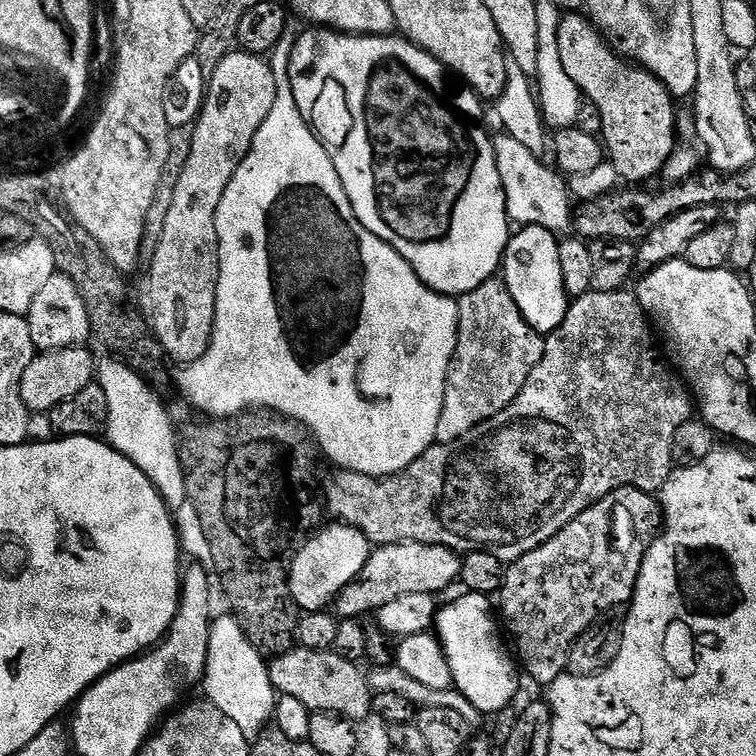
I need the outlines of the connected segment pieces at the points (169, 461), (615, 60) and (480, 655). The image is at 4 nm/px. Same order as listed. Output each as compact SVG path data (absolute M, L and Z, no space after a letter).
M122 362L118 366L119 376L103 377L102 380L106 403L110 406L107 443L130 458L130 462L150 478L169 509L177 510L183 504L185 507L189 503L188 483L184 480L184 469L180 463L177 429L172 429L172 420L163 402L152 393L153 385L127 364Z
M564 14L559 17L560 25L555 25L558 34L558 55L562 57L562 66L570 74L573 82L580 87L583 99L589 100L598 108L602 116L602 143L617 177L632 186L640 186L651 176L659 177L672 153L678 147L678 111L674 97L668 92L659 78L650 74L645 68L633 66L616 52L608 41L596 31L596 25L584 14Z
M465 591L463 595L457 600L450 601L445 608L443 605L442 611L436 617L434 632L450 662L454 688L480 712L495 714L515 701L521 680L518 675L518 664L510 655L502 636L500 641L500 636L496 633L498 620L494 615L493 601L477 592Z

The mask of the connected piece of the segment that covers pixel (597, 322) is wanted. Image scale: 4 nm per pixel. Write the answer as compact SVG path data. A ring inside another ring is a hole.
M621 290L618 292L587 292L575 297L568 305L568 313L562 326L547 333L544 342L542 362L534 366L530 378L526 378L526 386L514 398L506 410L502 410L485 424L479 424L475 430L468 432L461 440L449 444L435 443L427 448L422 455L406 470L396 472L392 476L377 478L349 472L347 470L333 471L332 481L323 485L322 496L326 501L326 508L333 517L339 518L351 528L357 528L366 537L369 544L383 546L385 544L437 544L448 548L451 552L463 554L466 552L485 552L494 554L494 558L511 562L530 554L538 546L550 542L554 534L558 534L578 514L582 514L592 504L596 504L606 494L619 488L637 488L643 492L659 493L675 469L673 462L674 433L683 422L693 419L694 397L687 384L674 371L671 363L666 359L665 353L656 349L657 337L654 335L653 325L648 319L648 313L638 302L635 291Z

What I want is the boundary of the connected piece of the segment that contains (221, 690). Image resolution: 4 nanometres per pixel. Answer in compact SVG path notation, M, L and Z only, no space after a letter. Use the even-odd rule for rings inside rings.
M231 614L217 615L210 630L210 650L202 681L203 695L208 703L218 706L242 730L242 734L255 738L269 727L276 711L278 693L270 682L268 664L260 651L246 638L242 626Z

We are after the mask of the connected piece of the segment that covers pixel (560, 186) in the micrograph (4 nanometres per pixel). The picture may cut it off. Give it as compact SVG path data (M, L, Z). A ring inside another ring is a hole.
M500 134L500 137L497 135L493 139L492 145L498 162L498 174L502 178L502 186L506 194L509 221L516 226L542 226L557 234L564 234L563 232L566 230L568 232L573 227L574 200L570 195L570 188L565 177L555 167L549 166L547 168L541 157L535 156L530 150L526 150L517 139L507 134Z

